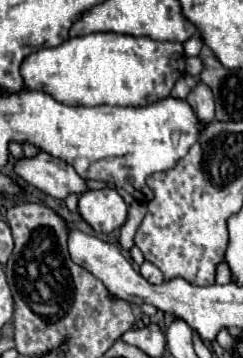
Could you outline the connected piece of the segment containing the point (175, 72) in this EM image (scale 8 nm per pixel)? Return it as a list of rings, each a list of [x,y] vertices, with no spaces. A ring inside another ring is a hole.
[[[97,32],[97,34],[87,34],[87,36],[79,36],[79,38],[71,38],[65,40],[63,44],[55,46],[55,48],[39,48],[37,52],[29,54],[23,64],[21,64],[21,76],[23,76],[23,84],[27,90],[43,90],[47,94],[51,94],[57,102],[65,104],[65,106],[99,106],[99,104],[111,104],[111,106],[139,106],[145,104],[147,100],[159,100],[159,96],[169,96],[173,84],[177,82],[177,78],[185,72],[185,56],[183,56],[183,44],[179,42],[155,42],[151,38],[135,38],[135,36],[123,36],[123,34],[113,34],[113,32]]]

